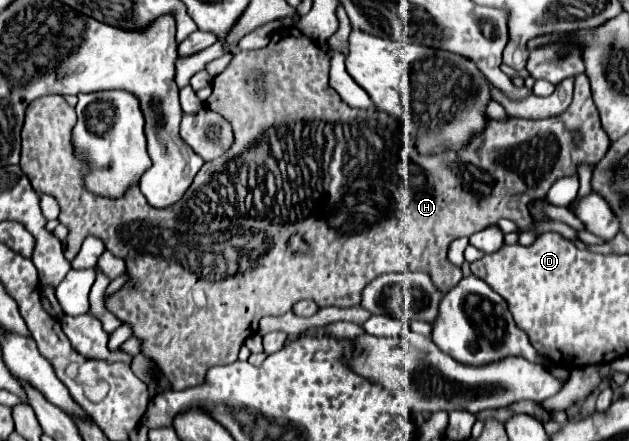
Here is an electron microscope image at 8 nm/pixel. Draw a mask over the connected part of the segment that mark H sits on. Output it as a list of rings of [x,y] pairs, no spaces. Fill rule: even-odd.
[[[284,26],[274,32],[266,48],[238,52],[226,70],[214,76],[212,94],[206,100],[210,110],[230,122],[234,142],[224,156],[200,168],[180,202],[160,210],[146,202],[138,184],[116,200],[86,190],[86,166],[76,158],[72,148],[76,110],[68,106],[62,96],[42,96],[28,106],[30,126],[26,112],[19,165],[36,192],[50,194],[58,200],[58,220],[68,228],[66,258],[72,262],[84,238],[96,236],[104,242],[106,250],[126,262],[130,284],[116,292],[116,296],[110,296],[106,308],[118,316],[122,324],[132,326],[132,336],[142,340],[142,354],[160,364],[174,390],[200,386],[206,382],[208,368],[236,362],[240,346],[248,336],[256,334],[260,318],[280,316],[300,298],[312,298],[320,308],[358,306],[360,292],[368,280],[384,272],[406,270],[426,272],[440,292],[448,292],[462,278],[462,270],[446,258],[452,240],[494,226],[500,218],[508,218],[522,230],[530,230],[532,216],[528,204],[544,198],[558,178],[576,174],[580,162],[594,166],[610,146],[592,102],[588,78],[580,74],[576,76],[572,104],[556,118],[486,118],[482,134],[472,136],[472,140],[456,152],[420,154],[412,150],[408,158],[402,158],[402,138],[398,138],[398,134],[394,136],[392,116],[374,108],[358,110],[344,104],[338,92],[328,84],[328,72],[330,56],[294,26]],[[244,74],[252,74],[252,94]],[[256,88],[268,92],[264,100],[254,96]],[[576,132],[580,134],[580,142],[574,140]],[[262,144],[268,146],[266,152],[256,152],[256,158],[248,158],[248,152]],[[266,168],[272,172],[272,186],[266,178]],[[294,234],[304,236],[310,246],[308,254],[288,252],[286,242]],[[250,236],[254,236],[254,254],[240,254],[244,240]]]

